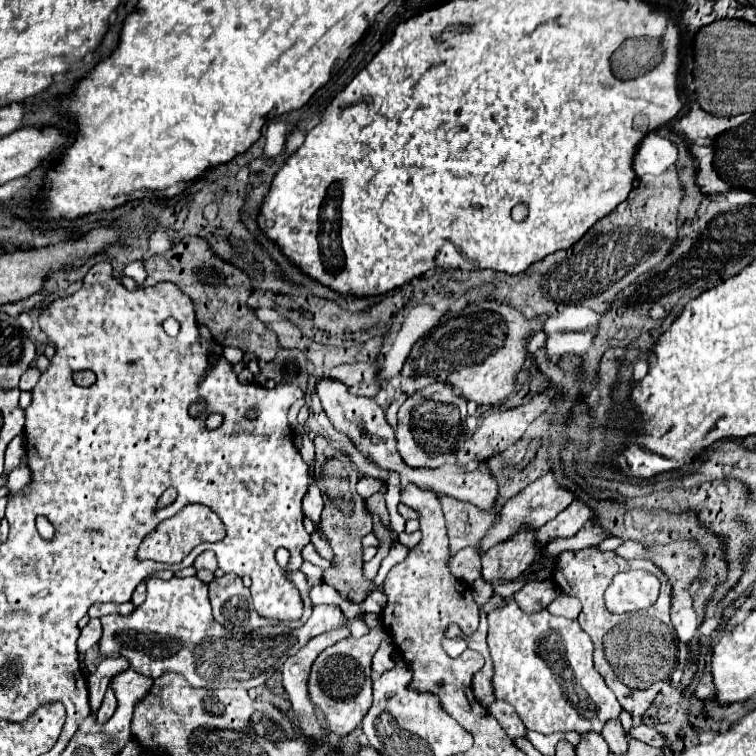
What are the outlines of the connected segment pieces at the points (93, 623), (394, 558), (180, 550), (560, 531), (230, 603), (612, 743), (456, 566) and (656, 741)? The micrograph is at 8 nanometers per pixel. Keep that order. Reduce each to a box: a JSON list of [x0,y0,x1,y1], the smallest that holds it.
[[77,619,102,653],[374,540,410,587],[138,505,224,563],[538,499,592,545],[210,573,268,633],[602,719,628,755],[450,545,480,585],[630,723,666,747]]

